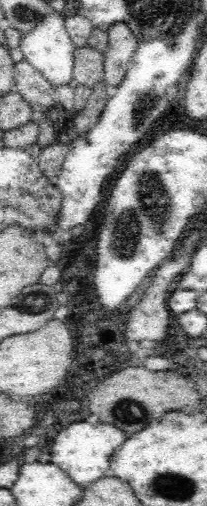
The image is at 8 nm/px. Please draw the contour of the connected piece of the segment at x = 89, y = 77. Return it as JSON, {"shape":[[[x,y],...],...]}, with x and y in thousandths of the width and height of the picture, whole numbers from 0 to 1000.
{"shape":[[[425,93],[357,99],[353,154],[367,166],[454,174],[498,148],[502,105]]]}

